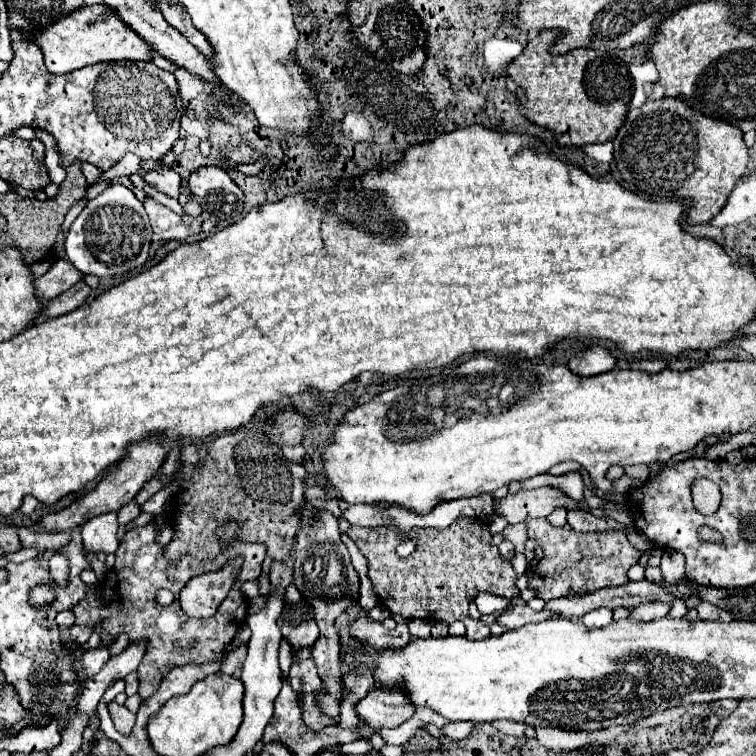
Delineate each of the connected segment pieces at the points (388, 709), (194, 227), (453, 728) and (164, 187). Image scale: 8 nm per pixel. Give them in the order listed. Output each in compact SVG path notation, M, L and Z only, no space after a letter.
M401 686L375 688L355 706L357 714L373 728L395 728L415 714L409 694Z
M147 196L143 200L143 206L145 206L145 212L151 220L153 232L161 240L187 240L187 238L197 236L201 232L201 218L193 218L193 216L181 218L179 214L175 214L167 206L159 204L151 196Z
M449 722L449 724L443 728L443 732L445 732L449 738L453 738L453 740L463 740L463 738L467 738L467 736L471 734L473 728L475 728L473 722Z
M161 168L161 170L147 172L143 176L143 180L147 180L147 184L149 186L155 186L159 192L165 192L167 196L179 200L179 194L181 194L181 178L171 168Z

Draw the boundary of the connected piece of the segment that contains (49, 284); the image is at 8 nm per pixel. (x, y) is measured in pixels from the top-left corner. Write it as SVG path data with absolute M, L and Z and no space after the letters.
M55 260L47 274L37 278L37 296L41 302L47 302L63 292L67 292L73 284L81 282L85 278L83 272L73 268L69 260Z

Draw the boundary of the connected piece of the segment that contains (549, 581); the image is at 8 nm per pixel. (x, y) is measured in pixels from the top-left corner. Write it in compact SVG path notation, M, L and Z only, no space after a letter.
M535 518L535 520L527 520L525 522L529 528L529 536L537 538L539 548L535 550L535 558L529 562L527 574L529 574L529 586L535 588L539 592L539 598L543 598L545 602L551 598L559 598L559 596L567 596L573 590L575 592L595 592L599 588L607 588L607 586L621 586L627 584L627 570L637 564L641 552L635 550L629 542L627 536L619 530L607 530L607 532L575 532L571 526L563 526L563 528L555 528L551 526L545 518Z

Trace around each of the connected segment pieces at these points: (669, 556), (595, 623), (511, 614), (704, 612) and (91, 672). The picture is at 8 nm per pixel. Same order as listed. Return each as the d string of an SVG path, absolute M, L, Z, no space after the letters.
M665 550L663 552L663 558L661 558L661 572L663 572L663 578L671 584L671 582L679 582L681 576L685 576L685 560L683 556L679 556L679 552L671 552L671 550Z
M609 608L591 610L581 618L581 622L587 624L587 628L603 628L613 622L613 610L609 610Z
M513 606L509 612L501 614L497 620L501 626L505 626L507 630L515 630L515 628L521 628L525 624L531 624L531 622L543 622L543 620L551 620L551 618L557 618L555 612L549 612L549 610L541 610L541 612L535 612L531 610L529 606Z
M701 602L697 606L697 612L699 612L699 618L701 620L723 620L723 622L729 622L731 620L731 614L729 612L721 610L721 608L717 608L717 606L709 604L709 602Z
M103 646L97 648L97 650L85 652L85 654L81 656L81 672L83 672L83 676L85 676L85 678L95 676L109 658L111 658L111 656L109 656L109 652L107 652Z

